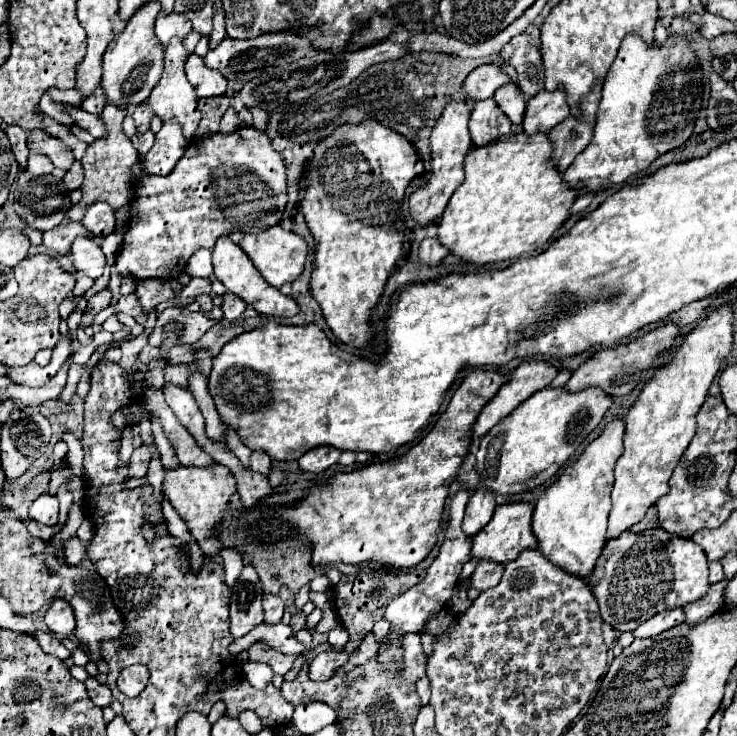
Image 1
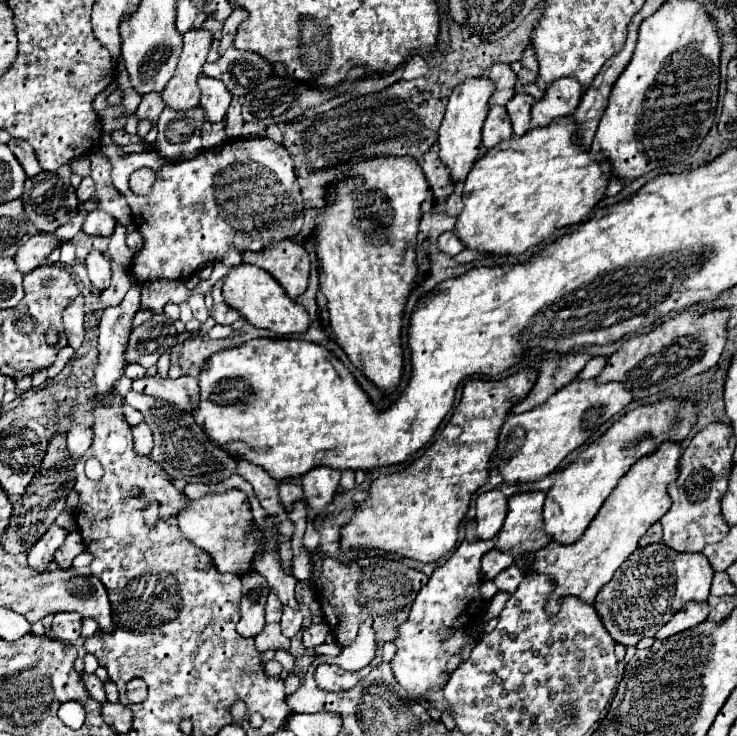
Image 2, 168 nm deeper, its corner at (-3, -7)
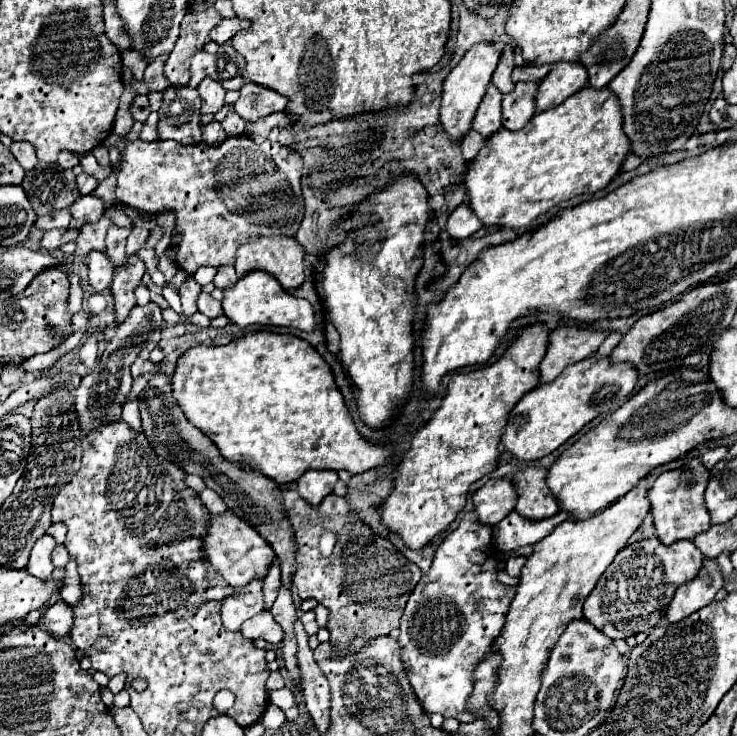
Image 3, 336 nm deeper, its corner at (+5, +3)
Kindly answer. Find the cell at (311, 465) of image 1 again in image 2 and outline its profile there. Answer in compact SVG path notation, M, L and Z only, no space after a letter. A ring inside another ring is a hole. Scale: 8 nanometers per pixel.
M314 467L308 471L308 475L302 477L302 489L310 517L326 509L326 505L338 491L338 483L340 483L340 471L334 471L332 467Z

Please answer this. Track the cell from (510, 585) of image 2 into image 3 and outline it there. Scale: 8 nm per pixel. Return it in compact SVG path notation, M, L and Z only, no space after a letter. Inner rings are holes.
M510 555L508 561L506 561L506 573L510 577L520 577L520 569L522 569L524 563L526 563L526 557L522 557L522 555Z

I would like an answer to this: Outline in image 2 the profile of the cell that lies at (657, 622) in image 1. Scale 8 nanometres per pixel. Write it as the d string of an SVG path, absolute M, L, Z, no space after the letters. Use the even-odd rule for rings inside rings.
M686 603L686 607L682 607L678 613L674 613L674 617L656 633L656 639L668 639L676 633L682 633L702 621L706 621L708 617L708 603Z

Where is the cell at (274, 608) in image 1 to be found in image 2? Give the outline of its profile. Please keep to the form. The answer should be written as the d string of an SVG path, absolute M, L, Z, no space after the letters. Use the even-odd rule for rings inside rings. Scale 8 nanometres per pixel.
M270 593L268 601L266 601L266 621L268 623L278 623L280 617L282 617L282 603L274 593Z

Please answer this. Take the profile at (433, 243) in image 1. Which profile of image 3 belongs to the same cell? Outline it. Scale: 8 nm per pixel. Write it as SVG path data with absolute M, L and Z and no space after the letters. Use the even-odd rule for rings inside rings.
M458 205L454 213L448 217L448 233L452 239L464 239L474 235L482 227L482 221L476 217L476 213L466 205Z

